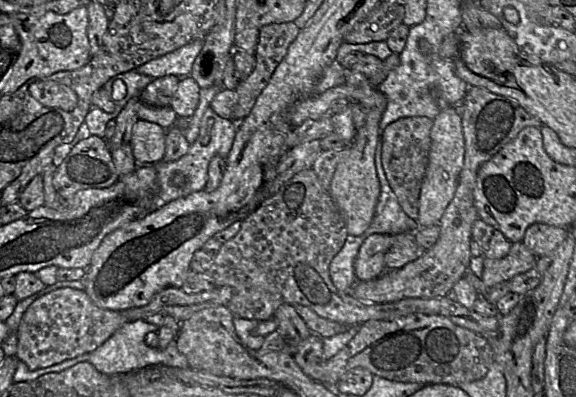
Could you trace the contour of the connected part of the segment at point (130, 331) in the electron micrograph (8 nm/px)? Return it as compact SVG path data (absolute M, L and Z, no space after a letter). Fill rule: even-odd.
M144 320L126 322L108 340L96 350L65 361L77 360L88 362L102 374L108 376L134 373L152 366L168 366L179 369L188 369L186 357L179 352L176 343L172 342L164 350L152 348L145 343L145 337L149 332L156 332L158 327Z

